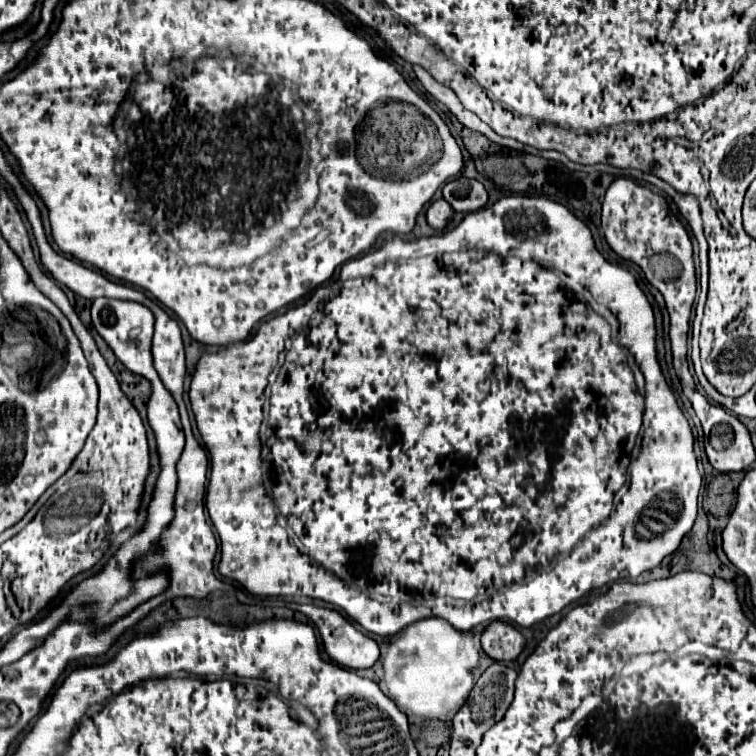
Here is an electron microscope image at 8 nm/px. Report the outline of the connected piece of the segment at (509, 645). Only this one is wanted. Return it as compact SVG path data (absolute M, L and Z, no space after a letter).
M491 621L481 635L483 651L495 661L515 661L527 645L527 639L505 621Z

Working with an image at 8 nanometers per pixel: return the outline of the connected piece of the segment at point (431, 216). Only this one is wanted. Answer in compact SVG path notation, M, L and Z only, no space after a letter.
M445 199L433 201L431 207L427 209L427 223L433 229L445 229L445 225L453 219L453 213L455 213L453 207Z

